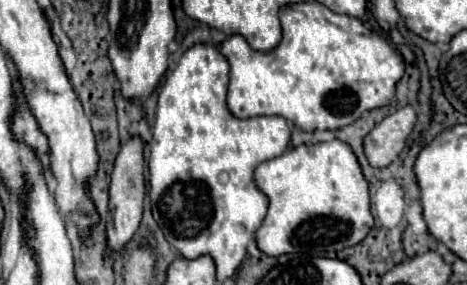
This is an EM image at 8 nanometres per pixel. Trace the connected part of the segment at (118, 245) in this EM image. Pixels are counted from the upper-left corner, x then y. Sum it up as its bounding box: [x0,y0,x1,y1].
[106,137,146,257]

